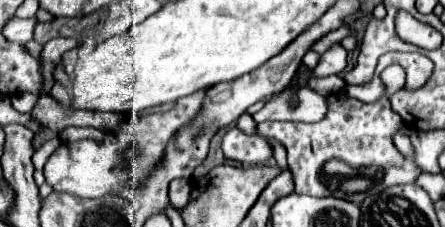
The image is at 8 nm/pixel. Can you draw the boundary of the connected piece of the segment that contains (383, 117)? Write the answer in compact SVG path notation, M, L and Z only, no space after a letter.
M390 65L384 69L381 78L386 87L386 93L374 103L362 103L358 99L344 97L340 93L330 95L330 111L328 117L320 123L260 123L258 133L262 137L278 139L288 151L288 167L294 173L296 193L306 193L314 197L328 197L332 191L320 183L322 165L330 159L338 159L348 163L350 167L370 167L376 165L384 171L384 187L414 183L422 173L410 159L402 157L396 151L392 141L394 133L402 127L400 115L390 107L390 97L406 83L406 73L400 65Z

